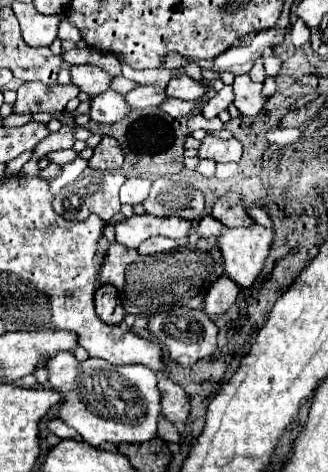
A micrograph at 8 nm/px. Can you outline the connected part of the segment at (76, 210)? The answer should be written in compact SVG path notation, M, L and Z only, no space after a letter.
M94 172L80 176L76 182L64 186L54 196L54 210L68 220L84 220L88 214L98 214L104 222L120 210L118 190L126 178L118 172Z

